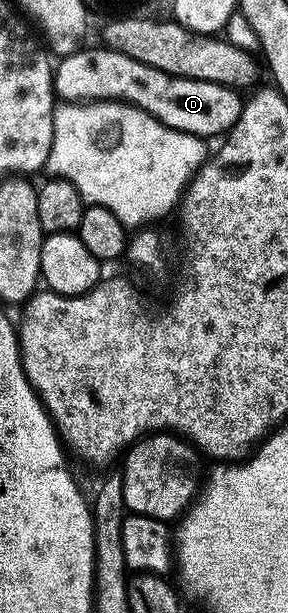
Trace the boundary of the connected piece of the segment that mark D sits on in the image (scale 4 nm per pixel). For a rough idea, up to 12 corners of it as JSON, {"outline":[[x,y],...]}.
{"outline":[[105,45],[57,60],[68,103],[121,101],[166,127],[225,136],[243,96]]}

